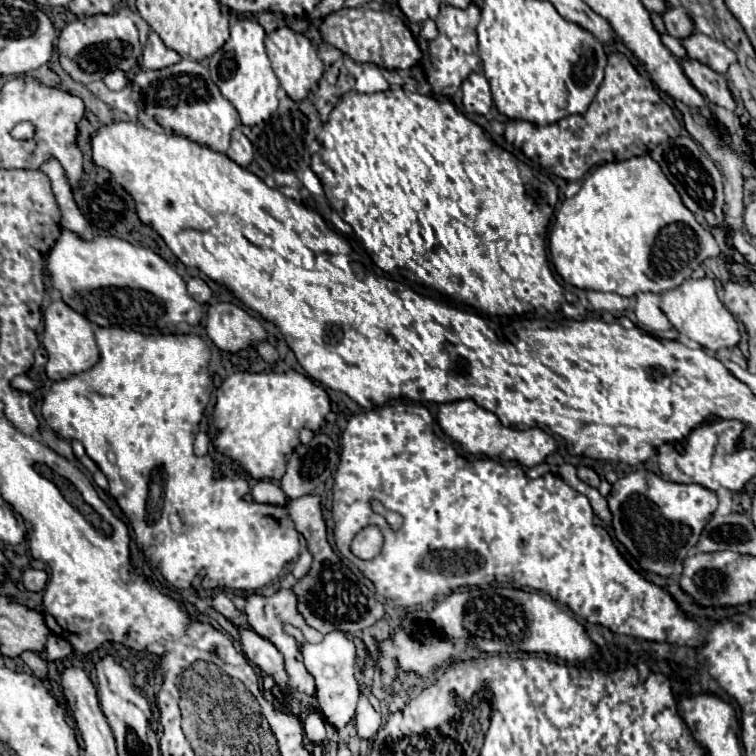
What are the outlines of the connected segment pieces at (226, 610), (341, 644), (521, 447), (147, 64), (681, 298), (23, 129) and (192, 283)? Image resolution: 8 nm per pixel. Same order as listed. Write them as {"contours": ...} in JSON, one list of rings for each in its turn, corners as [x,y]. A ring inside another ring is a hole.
{"contours":[[[[218,593],[218,595],[212,599],[212,609],[218,611],[218,613],[222,613],[226,619],[230,619],[230,617],[238,617],[238,615],[240,615],[240,613],[236,611],[234,603],[232,603],[224,593]]],[[[328,633],[322,643],[316,645],[304,645],[302,649],[304,665],[308,673],[316,679],[316,705],[326,717],[328,725],[336,729],[344,729],[352,719],[356,711],[356,703],[360,697],[358,683],[354,679],[356,673],[356,649],[354,643],[344,637],[344,633]]],[[[454,401],[440,405],[438,409],[438,423],[442,431],[452,437],[456,443],[460,443],[468,453],[472,455],[488,455],[490,459],[502,459],[502,461],[516,461],[524,469],[532,469],[540,463],[544,463],[550,455],[556,453],[556,441],[548,433],[544,433],[538,427],[532,429],[512,429],[500,423],[500,419],[482,407],[478,407],[474,401]]],[[[150,31],[148,43],[146,43],[146,47],[144,47],[144,61],[142,61],[144,69],[150,69],[150,71],[154,71],[154,69],[164,69],[164,67],[176,65],[176,63],[180,63],[180,61],[182,61],[182,55],[176,53],[174,49],[168,49],[168,47],[162,43],[162,39],[160,39],[154,31]]],[[[708,277],[688,279],[680,287],[662,293],[660,309],[670,319],[674,329],[678,329],[682,335],[690,337],[692,341],[700,343],[704,349],[708,349],[712,353],[716,353],[720,349],[732,349],[740,341],[738,325],[736,325],[732,313],[720,303],[720,299],[716,295],[716,285]]],[[[28,121],[18,123],[18,125],[14,127],[14,137],[16,137],[16,139],[22,139],[22,141],[32,139],[32,137],[34,137],[34,133],[36,133],[36,129],[34,129],[34,125],[32,125],[32,123],[28,123]]],[[[194,277],[188,281],[188,293],[194,301],[198,303],[208,303],[212,299],[212,291],[210,287],[200,279],[200,277]]]]}

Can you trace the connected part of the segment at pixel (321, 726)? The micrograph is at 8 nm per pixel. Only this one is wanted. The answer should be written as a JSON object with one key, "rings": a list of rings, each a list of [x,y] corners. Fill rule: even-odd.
{"rings":[[[318,713],[308,715],[308,719],[304,721],[304,731],[306,731],[310,741],[318,743],[318,741],[322,741],[326,737],[326,721]]]}

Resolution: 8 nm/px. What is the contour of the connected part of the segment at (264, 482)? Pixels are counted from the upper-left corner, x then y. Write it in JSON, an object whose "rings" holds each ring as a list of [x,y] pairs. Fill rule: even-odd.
{"rings":[[[260,479],[254,487],[252,487],[252,497],[258,503],[272,503],[272,505],[286,505],[286,495],[282,493],[282,489],[270,481],[270,479]]]}

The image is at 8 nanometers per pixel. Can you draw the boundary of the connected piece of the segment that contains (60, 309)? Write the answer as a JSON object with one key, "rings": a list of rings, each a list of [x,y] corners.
{"rings":[[[62,299],[52,301],[44,311],[44,339],[42,339],[42,345],[48,353],[46,375],[52,381],[60,381],[60,379],[66,379],[74,373],[86,371],[98,361],[98,347],[96,347],[92,323],[84,315],[70,309]]]}

